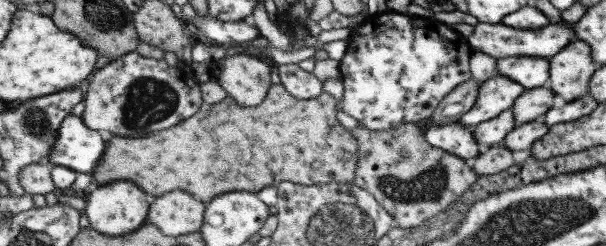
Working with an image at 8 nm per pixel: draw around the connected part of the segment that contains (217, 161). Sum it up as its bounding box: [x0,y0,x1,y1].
[91,83,358,203]

